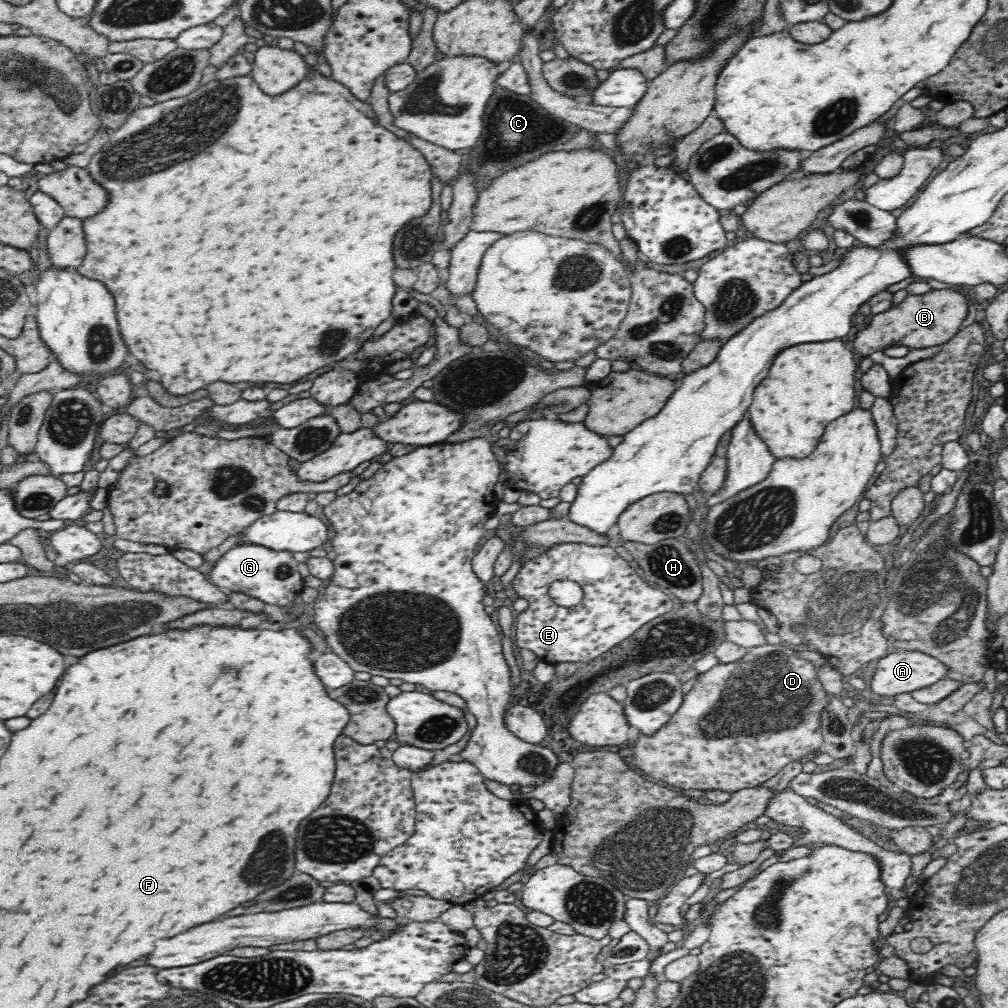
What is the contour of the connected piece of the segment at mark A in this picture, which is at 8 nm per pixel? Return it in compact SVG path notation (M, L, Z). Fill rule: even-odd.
M891 650L880 658L869 687L878 696L894 697L930 686L947 674L948 667L933 656L917 650Z

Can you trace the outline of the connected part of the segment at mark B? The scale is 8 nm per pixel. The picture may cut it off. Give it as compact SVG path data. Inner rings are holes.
M931 289L926 294L910 294L899 305L870 316L866 327L856 333L853 350L855 354L868 357L888 346L907 346L909 350L941 346L961 329L967 314L967 296L954 289Z

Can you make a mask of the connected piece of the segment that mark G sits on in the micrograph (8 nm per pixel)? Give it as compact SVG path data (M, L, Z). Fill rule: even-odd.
M236 544L222 555L210 573L210 582L225 592L241 592L265 604L288 606L294 602L304 586L298 571L300 563L291 552L276 552L259 544Z

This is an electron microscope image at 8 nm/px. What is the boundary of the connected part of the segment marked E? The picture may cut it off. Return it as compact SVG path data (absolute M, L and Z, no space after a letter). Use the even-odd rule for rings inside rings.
M584 543L554 544L539 557L528 561L520 568L512 581L516 594L528 600L528 608L519 612L514 618L517 628L517 646L532 650L541 660L558 664L574 662L588 664L598 656L608 652L622 641L629 639L644 624L657 619L673 607L672 598L663 589L648 585L646 579L640 577L628 561L616 553L608 545L590 546ZM556 580L577 582L584 591L582 602L570 608L558 606L549 595L550 584Z

